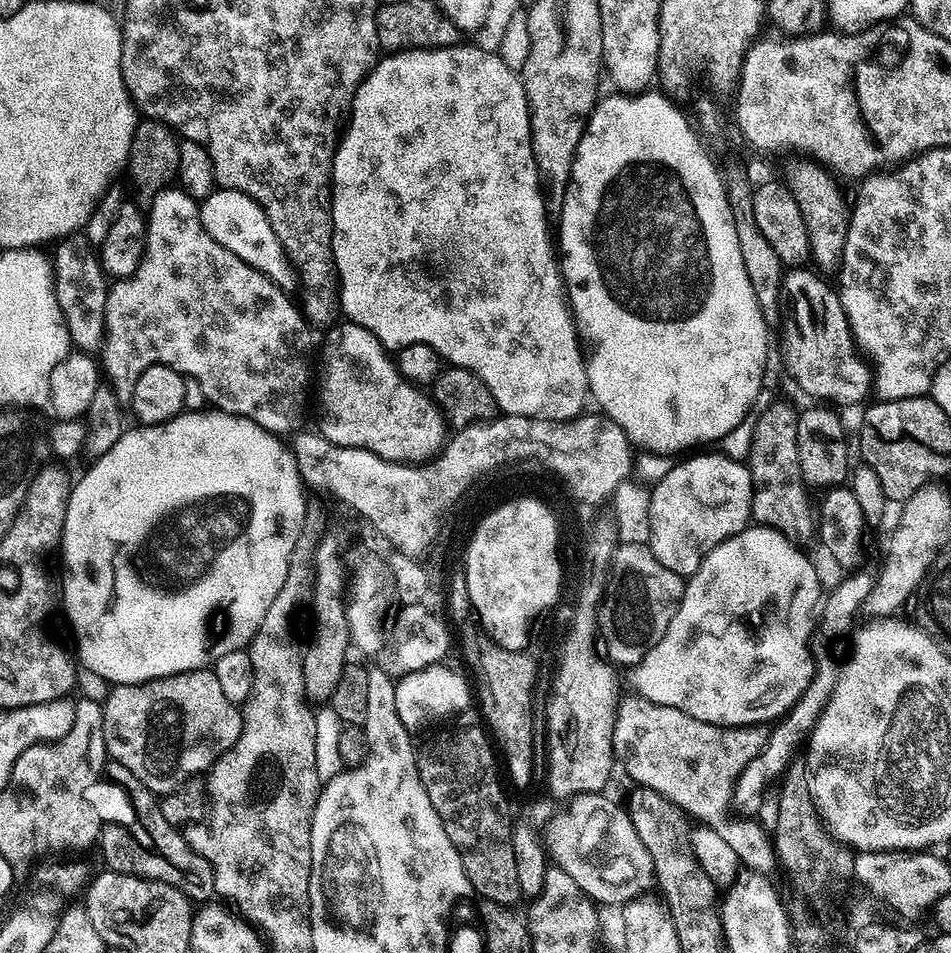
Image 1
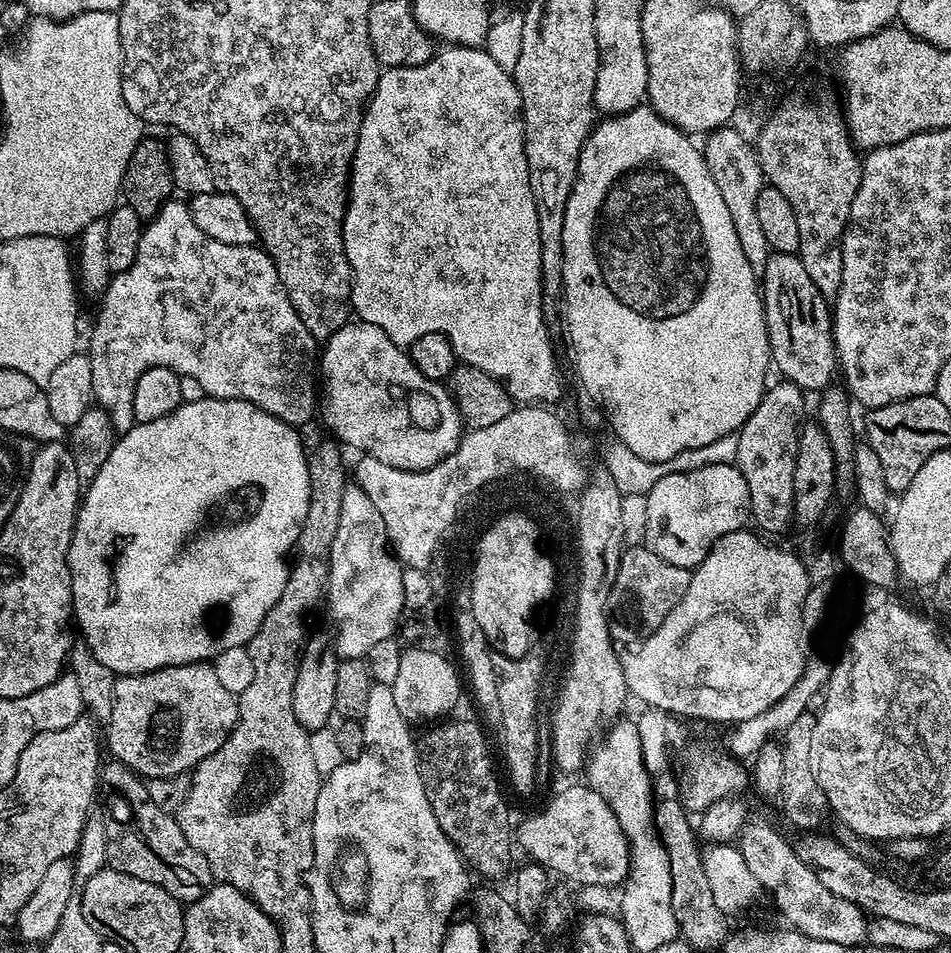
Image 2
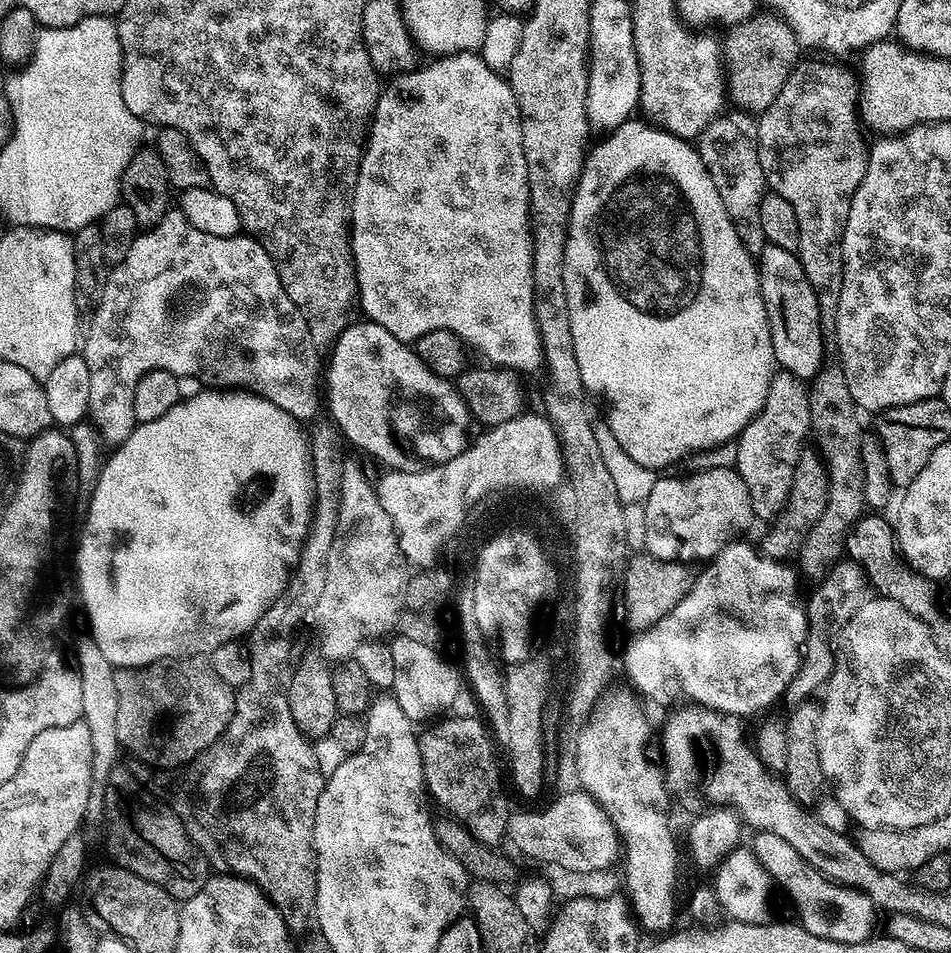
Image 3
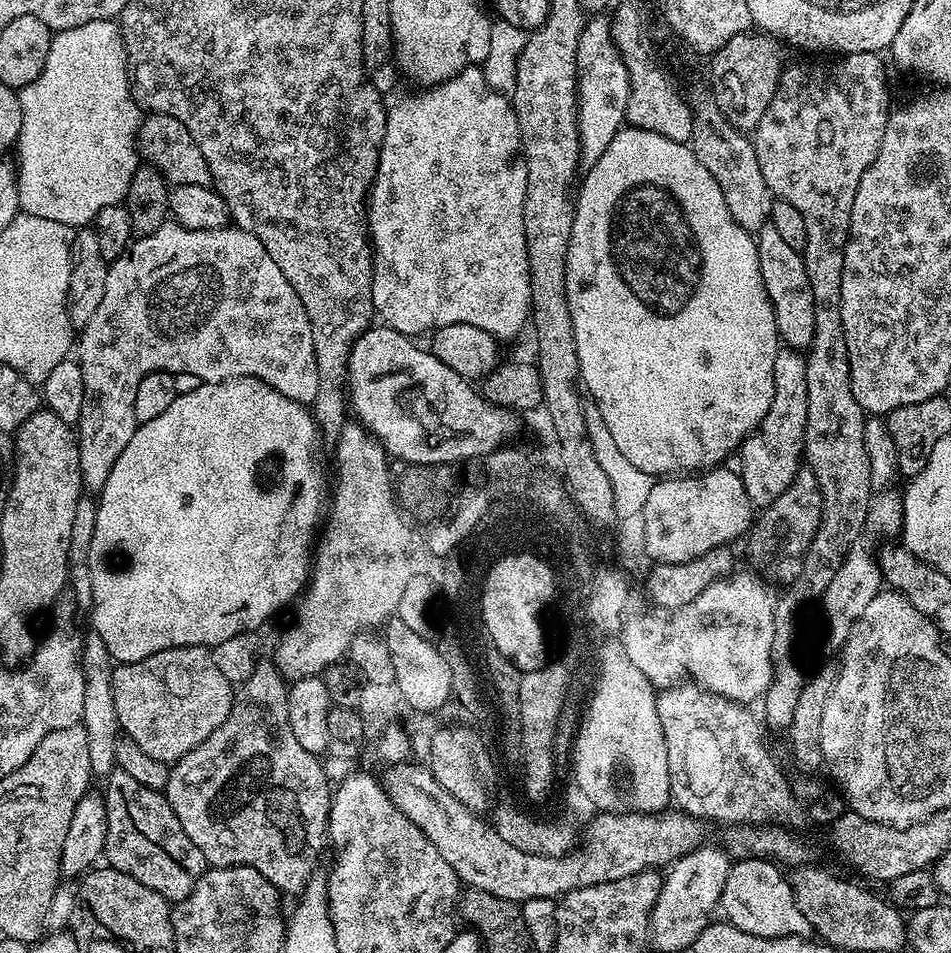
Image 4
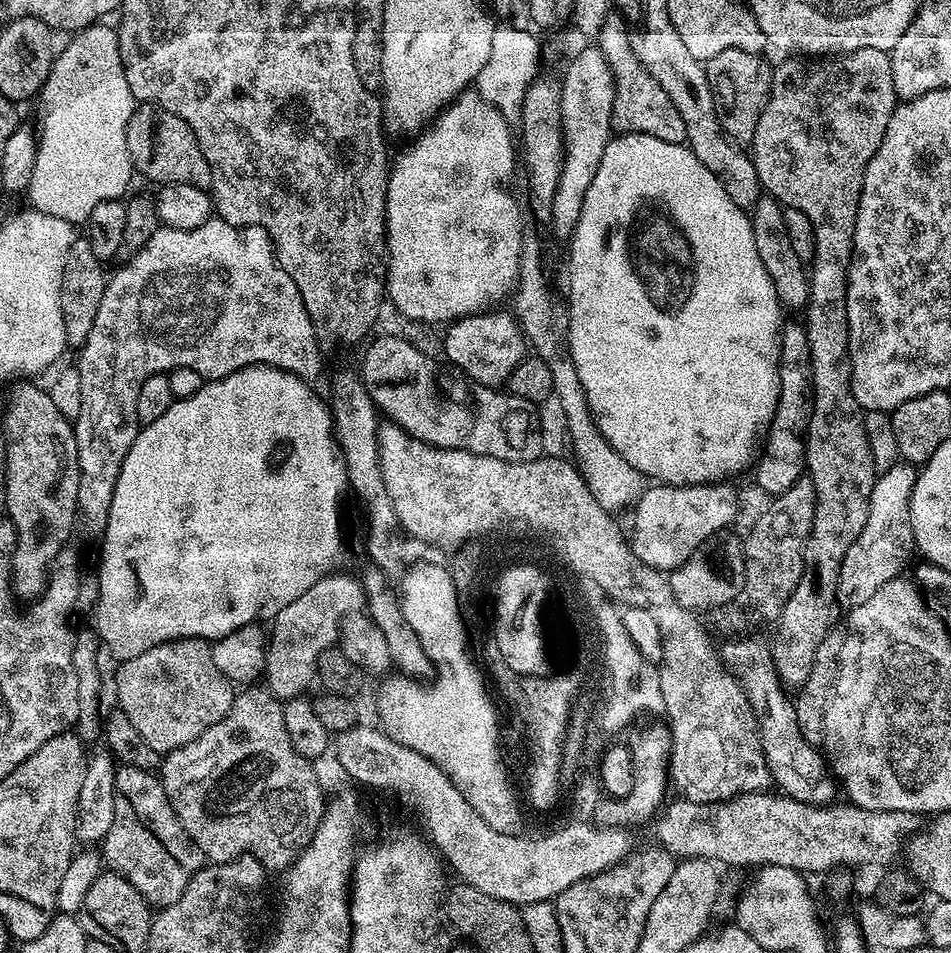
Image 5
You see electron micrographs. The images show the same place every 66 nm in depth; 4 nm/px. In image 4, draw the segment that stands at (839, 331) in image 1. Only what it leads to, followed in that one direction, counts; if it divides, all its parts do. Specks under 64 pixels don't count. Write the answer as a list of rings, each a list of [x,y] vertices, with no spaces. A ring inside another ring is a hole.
[[[771,222],[764,224],[754,239],[762,282],[774,310],[776,332],[787,347],[806,350],[814,338],[814,294],[810,290],[810,278],[806,278],[802,252],[785,243]]]

